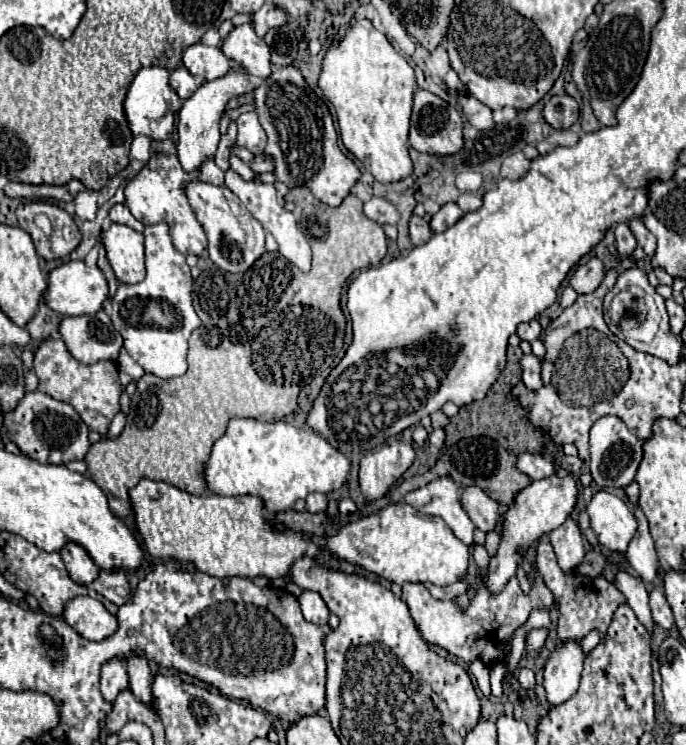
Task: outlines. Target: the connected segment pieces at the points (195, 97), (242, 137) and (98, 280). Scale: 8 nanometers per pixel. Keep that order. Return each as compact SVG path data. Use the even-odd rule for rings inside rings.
M238 68L238 70L230 70L226 76L206 82L202 84L180 108L178 112L178 160L182 164L182 168L186 172L194 172L198 170L206 160L214 158L218 142L220 142L220 130L218 130L218 122L222 112L226 110L226 104L230 98L240 96L244 92L254 90L254 82L250 80L250 76L246 74L246 70Z
M244 112L238 118L238 138L236 146L244 146L254 154L260 154L266 146L266 132L262 130L256 112Z
M68 260L56 266L48 274L48 288L46 288L46 306L62 316L82 316L82 314L96 314L102 308L102 302L108 298L108 284L104 274L98 266L88 268L82 260Z

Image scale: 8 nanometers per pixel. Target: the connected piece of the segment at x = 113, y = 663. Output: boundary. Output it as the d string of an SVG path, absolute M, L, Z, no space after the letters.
M110 658L102 664L102 674L100 674L100 684L102 684L102 694L108 702L114 702L118 692L128 688L128 678L126 678L126 664L120 658Z

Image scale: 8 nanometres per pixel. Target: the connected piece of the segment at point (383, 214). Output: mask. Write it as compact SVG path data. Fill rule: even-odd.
M372 198L364 204L364 214L378 224L398 224L398 210L384 198Z

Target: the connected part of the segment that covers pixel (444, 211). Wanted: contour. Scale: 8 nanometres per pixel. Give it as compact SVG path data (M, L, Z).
M450 202L450 204L444 204L430 220L430 228L432 232L444 232L446 228L450 228L452 224L456 224L458 220L462 218L462 210L458 208L458 204Z

